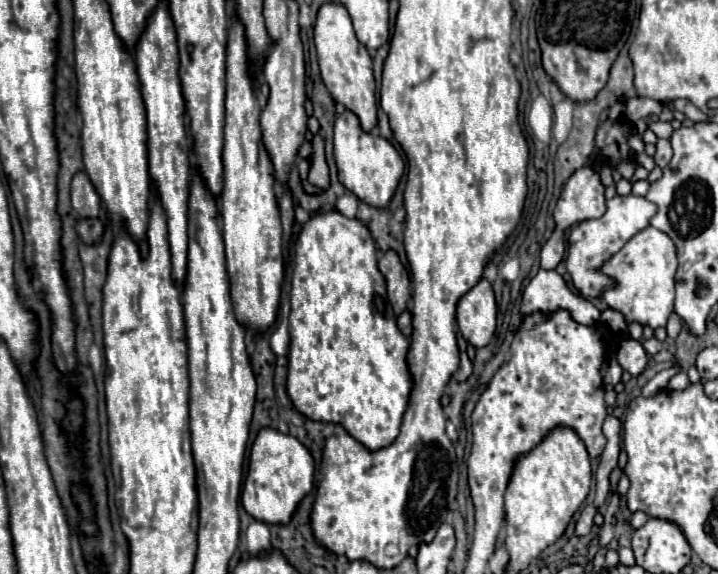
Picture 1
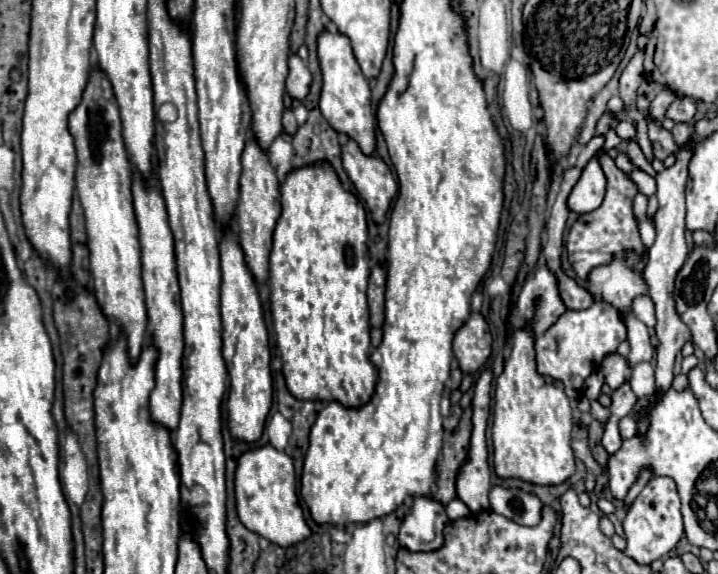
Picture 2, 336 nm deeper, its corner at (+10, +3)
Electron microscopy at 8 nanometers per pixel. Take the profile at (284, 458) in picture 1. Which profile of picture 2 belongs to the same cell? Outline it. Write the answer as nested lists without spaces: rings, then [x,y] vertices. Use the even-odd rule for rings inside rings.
[[[266,444],[260,448],[248,450],[238,458],[236,512],[240,522],[248,526],[248,530],[256,532],[258,536],[278,546],[290,546],[310,536],[310,528],[306,526],[300,502],[298,502],[298,494],[296,494],[294,464],[286,452],[280,452],[274,446]]]

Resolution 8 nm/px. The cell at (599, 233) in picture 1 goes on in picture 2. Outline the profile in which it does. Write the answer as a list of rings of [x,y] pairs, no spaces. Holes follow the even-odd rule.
[[[638,192],[634,196],[634,202],[632,202],[632,210],[634,210],[636,220],[644,220],[646,218],[646,208],[648,208],[648,196],[644,196],[642,192]]]

